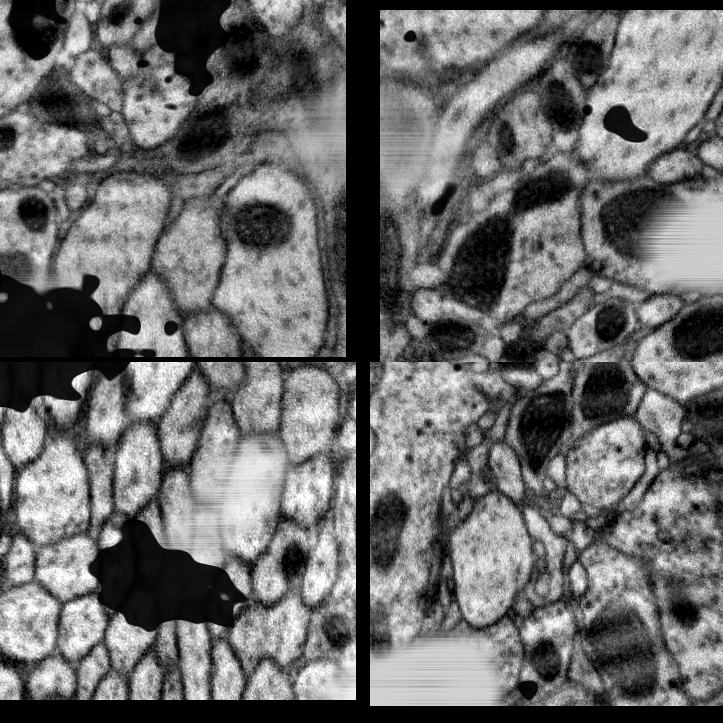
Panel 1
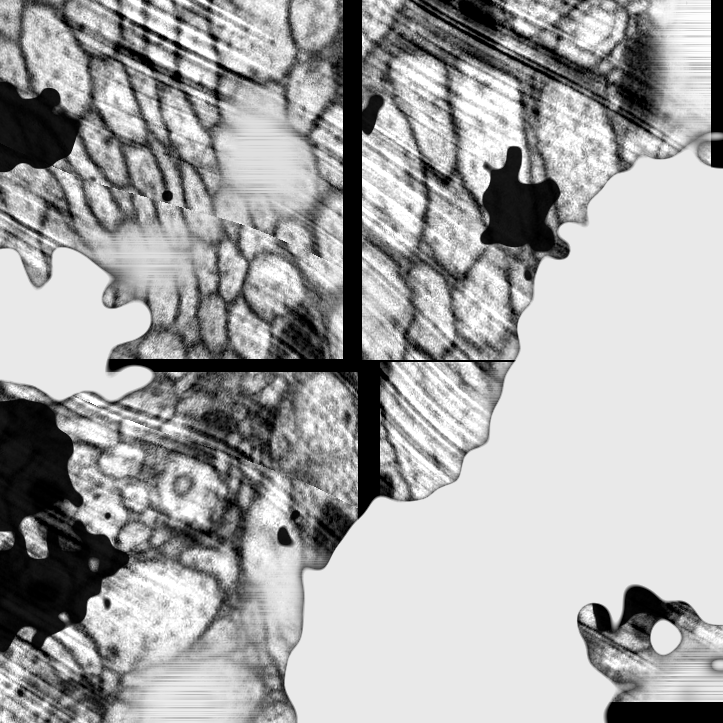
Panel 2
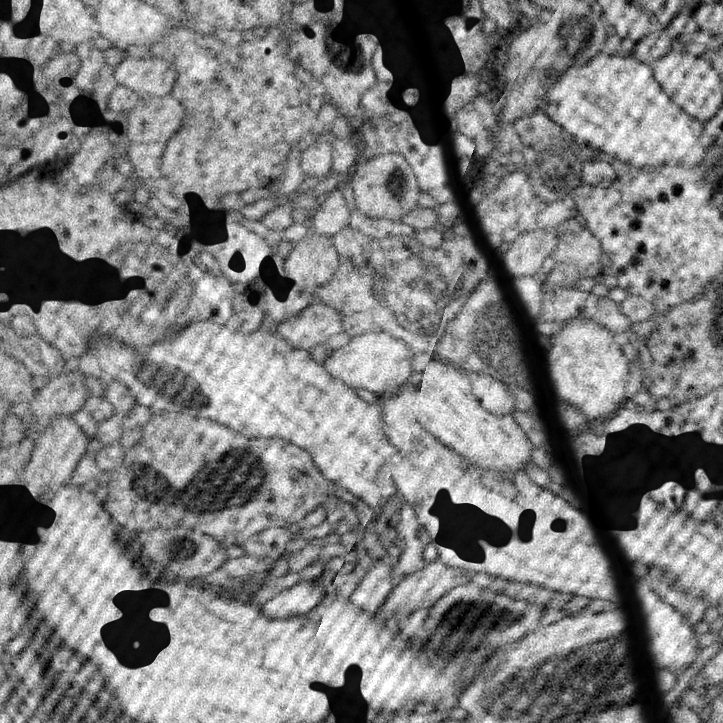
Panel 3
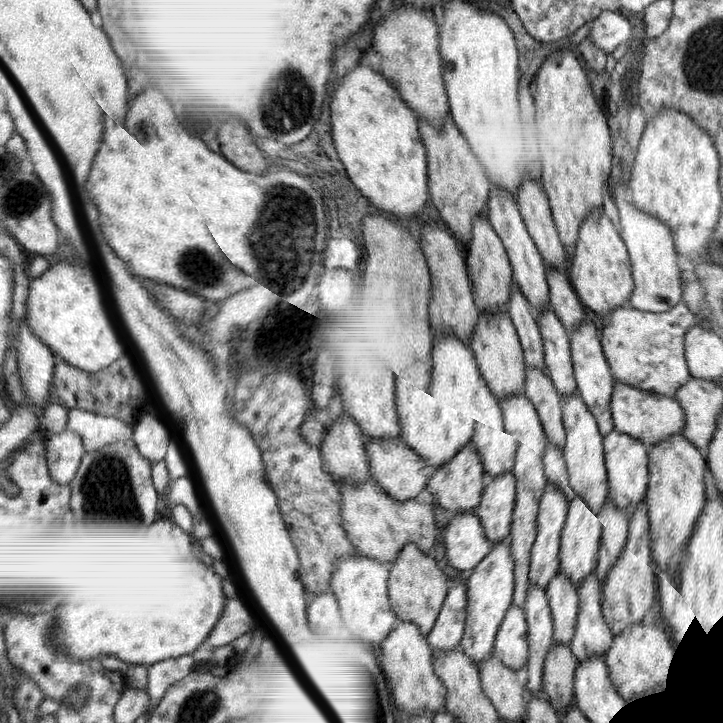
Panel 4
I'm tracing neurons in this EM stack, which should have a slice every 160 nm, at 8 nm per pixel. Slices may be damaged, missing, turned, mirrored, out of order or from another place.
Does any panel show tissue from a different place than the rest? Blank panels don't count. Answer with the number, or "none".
3

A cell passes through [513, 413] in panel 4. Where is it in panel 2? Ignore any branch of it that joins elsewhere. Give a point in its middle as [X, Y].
[113, 99]

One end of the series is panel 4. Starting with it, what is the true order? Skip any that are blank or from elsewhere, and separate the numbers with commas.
4, 2, 1

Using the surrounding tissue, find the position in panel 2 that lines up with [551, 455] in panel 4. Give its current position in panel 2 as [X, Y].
[141, 96]

